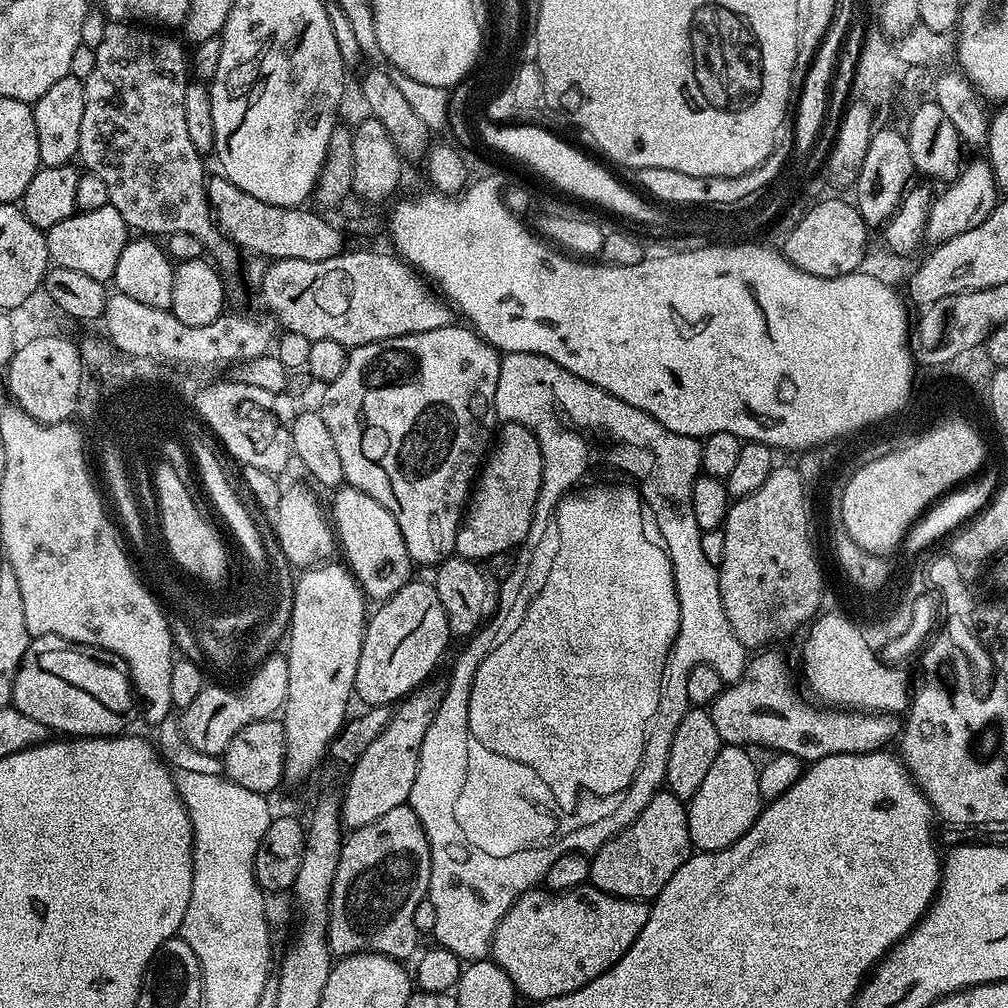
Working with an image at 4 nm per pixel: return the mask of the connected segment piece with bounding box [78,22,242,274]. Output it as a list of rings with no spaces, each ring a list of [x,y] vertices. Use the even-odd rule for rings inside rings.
[[[132,22],[105,23],[102,42],[98,42],[94,49],[96,61],[88,76],[83,77],[84,109],[79,163],[106,182],[106,190],[110,193],[109,204],[118,210],[118,214],[122,214],[133,233],[147,234],[152,238],[194,234],[217,269],[226,274],[239,273],[242,268],[241,249],[216,224],[208,201],[206,171],[200,161],[203,160],[202,154],[194,150],[186,130],[184,95],[190,83],[189,53],[184,53],[185,45],[172,37],[175,35],[159,36],[156,32],[159,31]]]

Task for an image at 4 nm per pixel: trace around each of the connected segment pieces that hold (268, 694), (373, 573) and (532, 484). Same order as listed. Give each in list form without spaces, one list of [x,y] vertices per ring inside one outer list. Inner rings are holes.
[[[273,654],[262,661],[252,672],[253,676],[241,688],[223,688],[220,684],[209,683],[179,713],[180,728],[184,731],[184,740],[196,752],[204,756],[223,757],[230,742],[250,722],[271,720],[283,709],[288,700],[288,662],[283,655]]]
[[[341,486],[335,489],[330,507],[330,518],[334,523],[334,534],[338,539],[338,548],[350,569],[353,581],[360,583],[360,588],[375,602],[383,602],[398,594],[402,586],[413,579],[414,565],[406,550],[406,542],[402,538],[402,530],[398,530],[398,522],[394,522],[394,514],[382,506],[382,502],[374,502],[370,494],[362,494],[362,490]]]
[[[501,423],[494,443],[478,473],[466,511],[456,532],[455,555],[463,560],[487,562],[494,554],[519,549],[534,518],[542,486],[542,450],[526,426]]]

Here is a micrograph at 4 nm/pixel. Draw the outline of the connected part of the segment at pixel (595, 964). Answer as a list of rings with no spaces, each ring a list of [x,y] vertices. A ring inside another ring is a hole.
[[[537,886],[523,892],[510,906],[492,935],[490,956],[510,974],[521,997],[529,996],[532,1002],[558,998],[582,990],[610,970],[646,926],[648,910],[643,900],[612,896],[591,886],[569,892],[550,892]]]

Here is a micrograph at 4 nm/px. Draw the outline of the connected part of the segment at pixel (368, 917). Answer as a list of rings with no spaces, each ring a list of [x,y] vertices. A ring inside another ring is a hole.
[[[407,804],[398,806],[382,818],[374,818],[361,828],[353,828],[340,845],[340,861],[334,874],[332,898],[328,901],[328,948],[333,957],[353,956],[359,952],[377,952],[401,962],[418,952],[418,933],[414,926],[414,910],[426,899],[430,882],[430,842],[418,820],[418,814]]]

